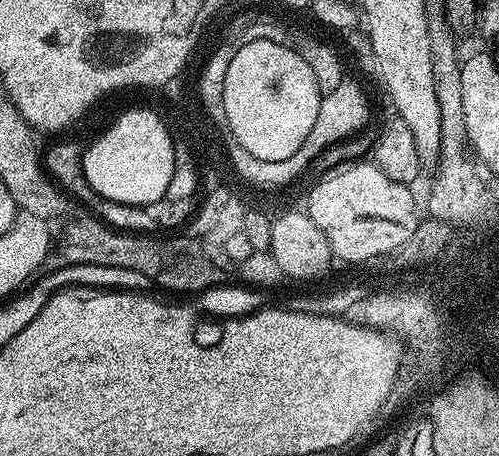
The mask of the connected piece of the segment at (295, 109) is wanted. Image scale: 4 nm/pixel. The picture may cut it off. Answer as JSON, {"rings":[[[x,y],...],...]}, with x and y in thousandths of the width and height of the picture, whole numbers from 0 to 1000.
{"rings":[[[533,86],[487,92],[481,114],[465,123],[465,140],[457,140],[445,208],[471,309],[489,333],[505,333],[513,351],[529,353],[577,351],[617,307],[645,215],[625,149],[595,114]]]}

